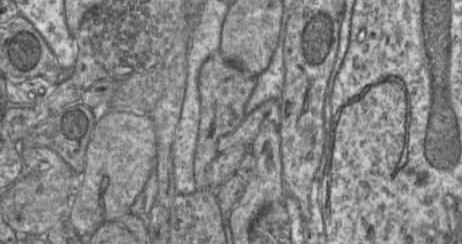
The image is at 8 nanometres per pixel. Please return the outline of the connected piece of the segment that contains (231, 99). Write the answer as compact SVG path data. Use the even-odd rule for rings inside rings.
M221 51L209 56L200 68L200 122L194 156L194 179L197 190L208 188L207 169L218 156L218 140L232 133L244 120L245 105L255 89L258 75L251 75L223 58Z

